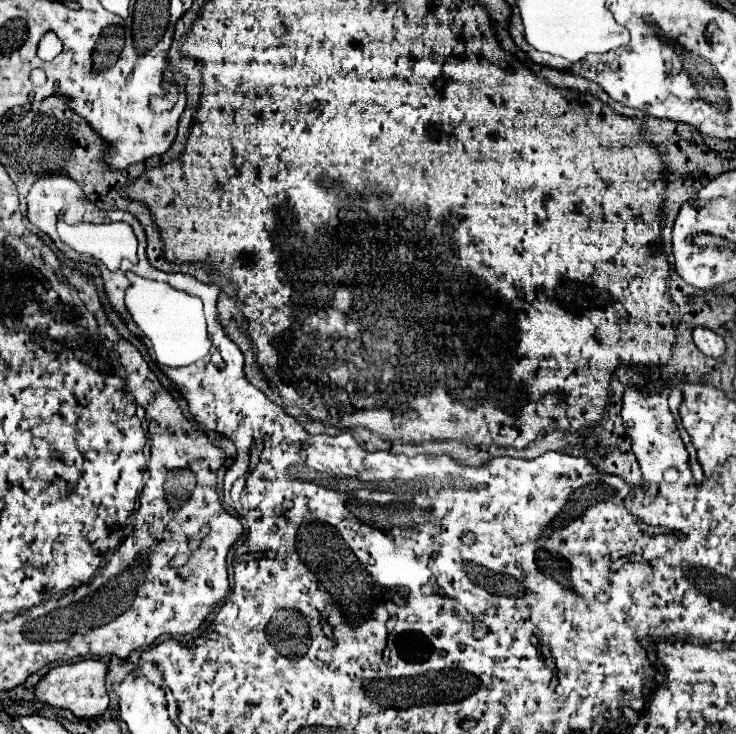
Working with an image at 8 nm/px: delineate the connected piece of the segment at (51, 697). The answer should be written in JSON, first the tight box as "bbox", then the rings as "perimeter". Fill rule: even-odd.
{"bbox":[35,660,109,718],"perimeter":[[[83,660],[75,664],[65,664],[50,670],[35,686],[35,696],[53,708],[73,712],[79,718],[101,716],[109,708],[109,696],[105,688],[107,664],[101,660]]]}

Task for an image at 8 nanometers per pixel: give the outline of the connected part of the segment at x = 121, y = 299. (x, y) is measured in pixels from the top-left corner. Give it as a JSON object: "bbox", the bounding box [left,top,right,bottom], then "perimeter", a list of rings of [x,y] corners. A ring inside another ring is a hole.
{"bbox":[101,268,133,324],"perimeter":[[[101,268],[101,274],[103,274],[105,292],[107,292],[109,302],[121,314],[125,324],[133,322],[133,318],[129,314],[125,314],[125,310],[123,310],[125,308],[125,290],[129,288],[129,280],[125,278],[125,272],[109,272],[107,268]]]}

